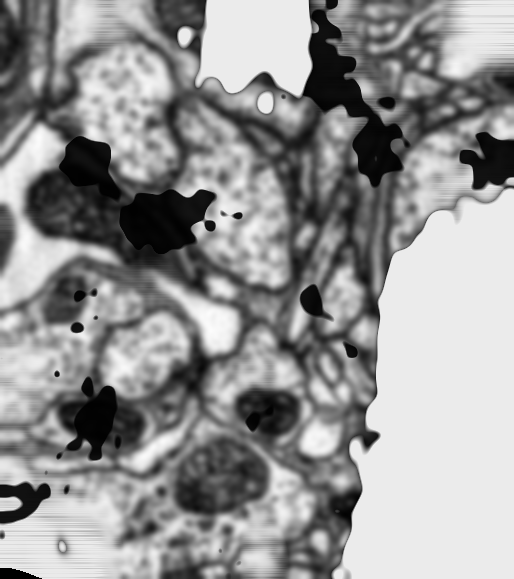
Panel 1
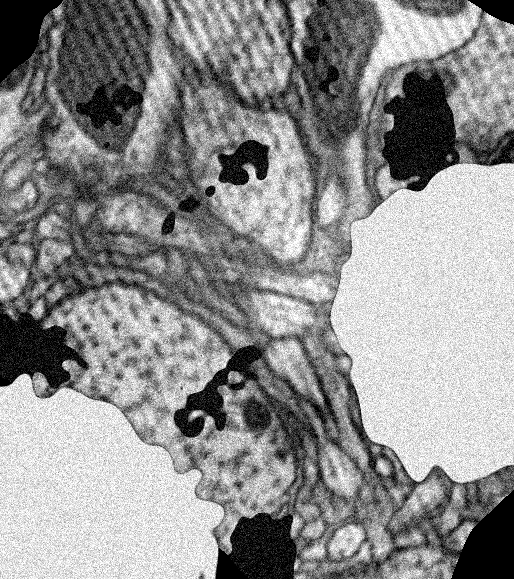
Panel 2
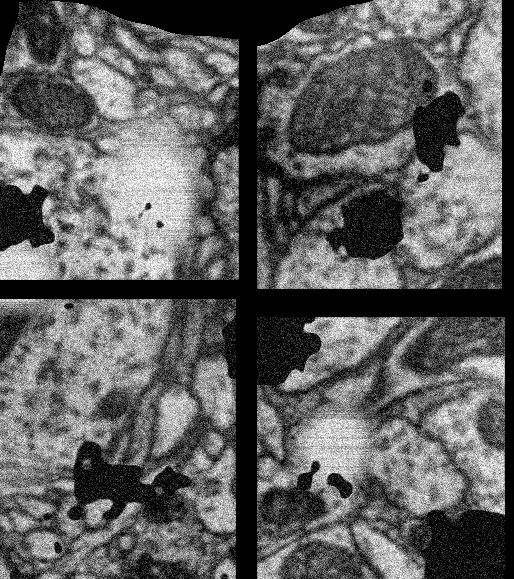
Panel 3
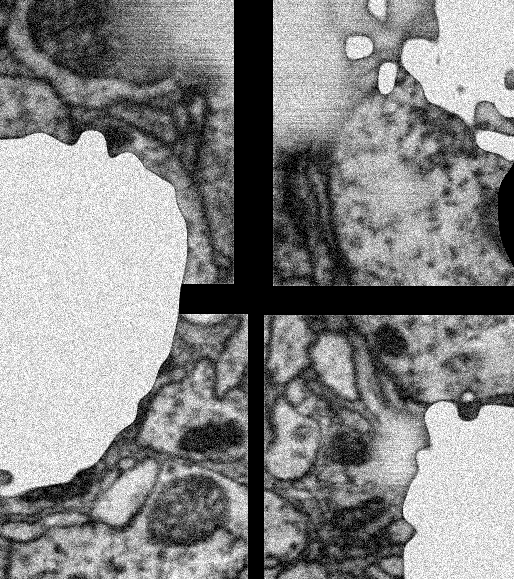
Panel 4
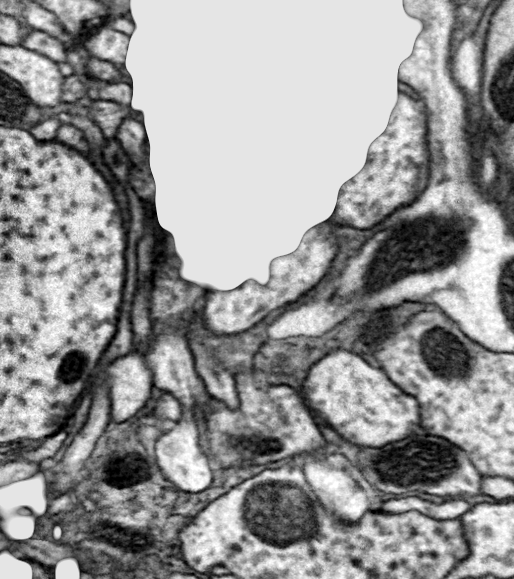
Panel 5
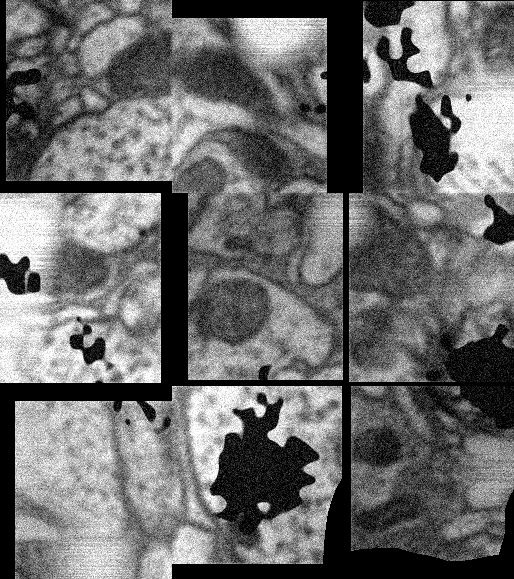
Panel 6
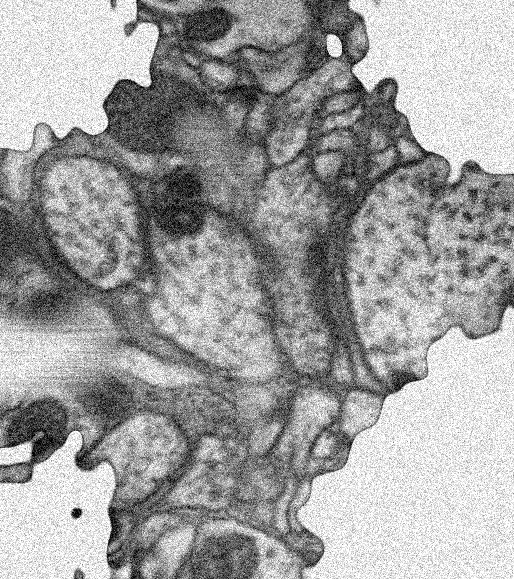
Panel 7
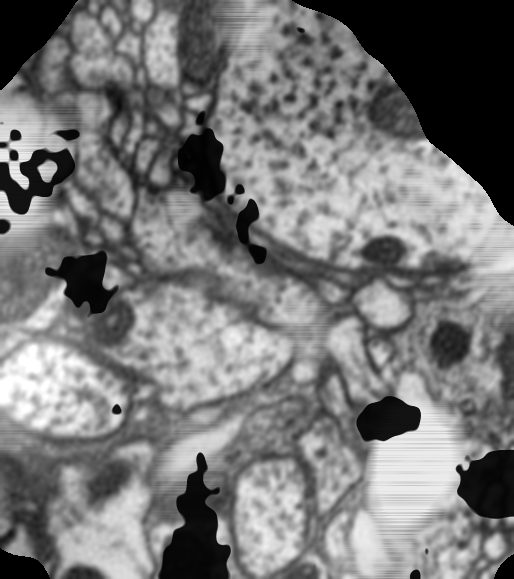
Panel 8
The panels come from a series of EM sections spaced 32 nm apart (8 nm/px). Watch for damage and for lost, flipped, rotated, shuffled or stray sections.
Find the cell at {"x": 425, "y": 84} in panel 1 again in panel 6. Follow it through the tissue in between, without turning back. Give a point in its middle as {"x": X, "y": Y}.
{"x": 31, "y": 89}

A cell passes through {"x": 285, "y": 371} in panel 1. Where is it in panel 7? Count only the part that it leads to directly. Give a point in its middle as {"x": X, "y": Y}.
{"x": 218, "y": 476}

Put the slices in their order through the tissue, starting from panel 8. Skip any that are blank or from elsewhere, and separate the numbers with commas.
8, 7, 6, 5, 4, 3, 2, 1

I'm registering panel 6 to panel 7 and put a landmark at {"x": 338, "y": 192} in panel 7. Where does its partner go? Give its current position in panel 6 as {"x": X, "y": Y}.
{"x": 19, "y": 137}

